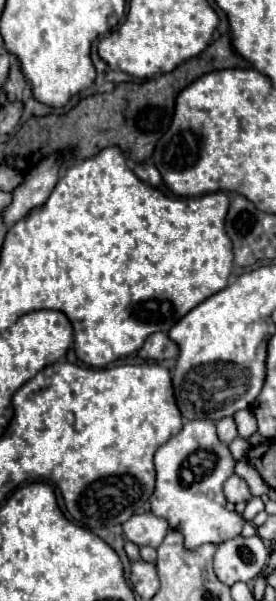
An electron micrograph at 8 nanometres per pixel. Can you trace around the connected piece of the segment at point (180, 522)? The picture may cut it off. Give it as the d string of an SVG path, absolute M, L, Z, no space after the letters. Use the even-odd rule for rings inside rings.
M192 419L186 421L182 431L166 441L154 457L156 463L156 491L150 497L150 507L154 515L164 517L172 529L184 535L186 547L196 549L204 543L222 543L234 539L244 525L244 517L226 509L226 497L222 493L224 481L234 475L236 459L232 457L226 443L218 439L216 421L212 419ZM190 461L190 471L194 473L194 483L190 487L182 485L180 471Z

